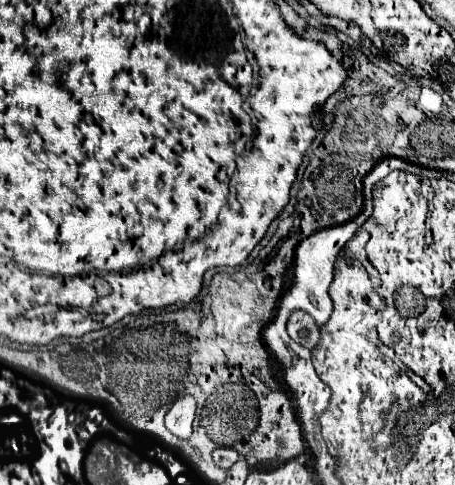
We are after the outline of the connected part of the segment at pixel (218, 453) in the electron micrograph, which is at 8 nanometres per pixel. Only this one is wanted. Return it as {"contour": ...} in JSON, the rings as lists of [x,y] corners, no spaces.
{"contour":[[[217,447],[213,451],[213,459],[221,469],[229,469],[237,461],[237,457],[239,457],[239,453],[231,447]]]}

